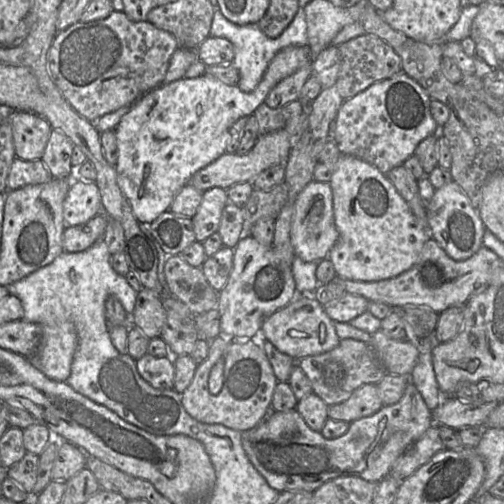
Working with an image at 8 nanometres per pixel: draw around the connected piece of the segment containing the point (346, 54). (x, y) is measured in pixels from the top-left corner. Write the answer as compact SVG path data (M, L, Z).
M363 34L341 43L340 70L334 86L344 100L354 97L375 82L394 77L402 72L401 59L385 41L372 34Z

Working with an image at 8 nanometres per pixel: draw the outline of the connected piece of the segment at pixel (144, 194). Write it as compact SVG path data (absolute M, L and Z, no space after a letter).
M288 46L281 49L270 61L260 83L251 93L245 93L241 91L238 86L227 85L217 78L204 73L203 75L195 78L182 78L173 81L168 84L161 84L158 87L150 90L141 96L134 104L131 105L129 111L121 118L118 125L113 129L115 131L118 158L115 164L115 169L117 173L117 183L123 194L125 195L127 201L129 202L132 212L138 222L152 223L157 219L162 213L169 211L170 206L173 202L176 194L187 184L195 172L206 167L224 153L226 153L226 146L230 138L230 129L234 123L245 116L250 116L254 113L257 107L265 102L269 92L284 78L295 73L300 67L306 65L312 61L312 55L307 46Z

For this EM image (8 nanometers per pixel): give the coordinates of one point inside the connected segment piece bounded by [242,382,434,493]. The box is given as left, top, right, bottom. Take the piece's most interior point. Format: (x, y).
(290, 455)

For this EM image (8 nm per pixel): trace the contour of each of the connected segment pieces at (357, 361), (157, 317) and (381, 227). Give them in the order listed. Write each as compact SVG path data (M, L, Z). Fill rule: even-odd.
M342 339L334 349L297 361L311 382L312 392L328 406L346 401L353 391L366 384L378 384L387 371L370 344L355 339Z
M142 288L137 293L132 313L132 325L151 340L161 336L164 324L165 310L161 295L150 289Z
M341 154L329 182L333 195L333 214L339 237L328 254L337 277L358 282L376 282L399 276L414 266L428 239L424 228L391 181L375 166Z

